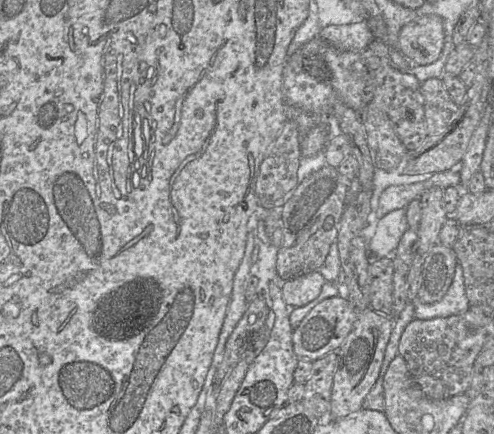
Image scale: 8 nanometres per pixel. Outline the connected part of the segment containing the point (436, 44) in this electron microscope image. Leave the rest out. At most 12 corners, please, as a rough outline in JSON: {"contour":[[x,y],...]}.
{"contour":[[421,16],[404,25],[398,49],[416,65],[439,59],[443,21]]}

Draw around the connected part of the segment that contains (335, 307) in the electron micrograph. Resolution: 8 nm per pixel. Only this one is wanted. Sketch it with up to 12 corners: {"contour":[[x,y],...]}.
{"contour":[[348,298],[321,301],[293,329],[298,359],[337,350],[358,311]]}

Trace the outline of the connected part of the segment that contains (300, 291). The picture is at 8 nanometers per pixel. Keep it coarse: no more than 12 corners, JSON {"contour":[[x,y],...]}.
{"contour":[[319,271],[285,281],[289,308],[319,296],[325,282]]}

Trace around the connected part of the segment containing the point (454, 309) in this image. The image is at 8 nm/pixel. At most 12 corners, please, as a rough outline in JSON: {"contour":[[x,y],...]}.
{"contour":[[462,267],[432,304],[414,303],[415,318],[428,320],[462,314],[470,307]]}

